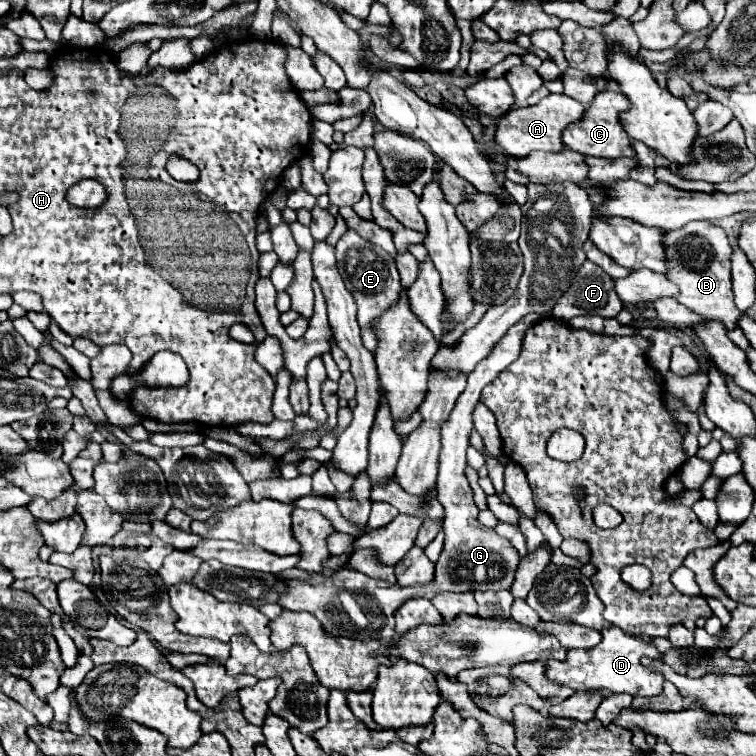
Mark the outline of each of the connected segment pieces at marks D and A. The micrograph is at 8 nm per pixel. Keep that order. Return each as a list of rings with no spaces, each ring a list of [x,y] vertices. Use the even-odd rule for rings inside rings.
[[[607,626],[601,630],[603,640],[601,646],[595,646],[593,650],[577,648],[569,650],[567,660],[549,660],[547,676],[549,680],[569,686],[577,692],[583,690],[593,690],[593,688],[603,688],[609,692],[625,692],[631,696],[657,696],[661,694],[661,674],[655,672],[653,668],[643,664],[643,658],[649,656],[653,660],[663,660],[663,652],[655,648],[655,644],[647,638],[639,638],[633,634],[625,634],[617,626]]]
[[[549,94],[535,106],[513,108],[505,116],[501,116],[495,140],[497,140],[497,146],[513,158],[525,158],[535,150],[559,152],[559,150],[563,150],[563,140],[561,140],[563,130],[569,124],[579,122],[583,118],[583,114],[585,114],[585,106],[581,102],[577,102],[565,94]]]

